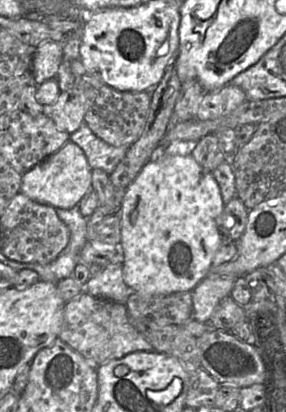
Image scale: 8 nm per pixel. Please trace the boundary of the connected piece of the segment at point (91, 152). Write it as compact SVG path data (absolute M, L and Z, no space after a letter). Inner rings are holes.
M86 122L70 134L70 140L76 143L85 153L92 169L99 168L110 175L124 158L128 147L112 146L97 137Z

